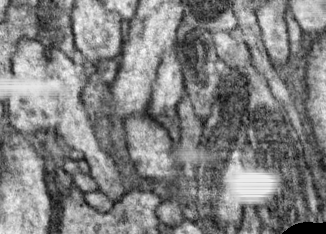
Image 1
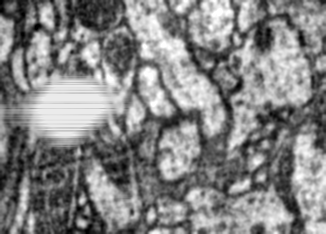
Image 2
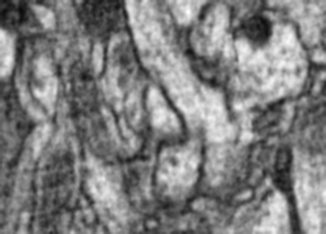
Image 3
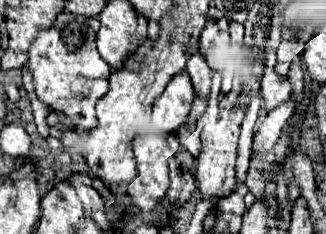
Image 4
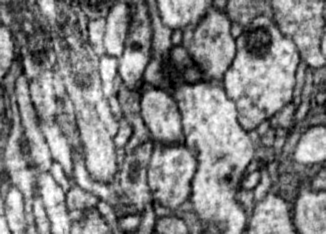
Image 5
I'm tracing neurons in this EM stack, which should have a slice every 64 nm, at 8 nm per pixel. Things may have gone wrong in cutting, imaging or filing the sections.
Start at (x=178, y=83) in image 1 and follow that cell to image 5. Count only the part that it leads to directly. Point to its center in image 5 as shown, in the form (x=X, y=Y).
(x=162, y=116)

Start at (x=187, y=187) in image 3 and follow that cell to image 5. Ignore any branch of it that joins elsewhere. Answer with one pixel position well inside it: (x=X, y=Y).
(x=172, y=168)

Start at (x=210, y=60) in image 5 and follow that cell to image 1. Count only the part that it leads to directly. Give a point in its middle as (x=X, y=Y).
(x=96, y=31)

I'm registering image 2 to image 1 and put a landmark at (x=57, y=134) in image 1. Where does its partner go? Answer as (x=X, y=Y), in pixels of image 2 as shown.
(x=269, y=114)

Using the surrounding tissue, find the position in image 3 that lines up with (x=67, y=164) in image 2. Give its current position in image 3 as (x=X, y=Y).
(x=70, y=173)

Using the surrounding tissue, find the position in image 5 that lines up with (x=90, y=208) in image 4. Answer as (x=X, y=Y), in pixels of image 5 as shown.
(x=242, y=212)

